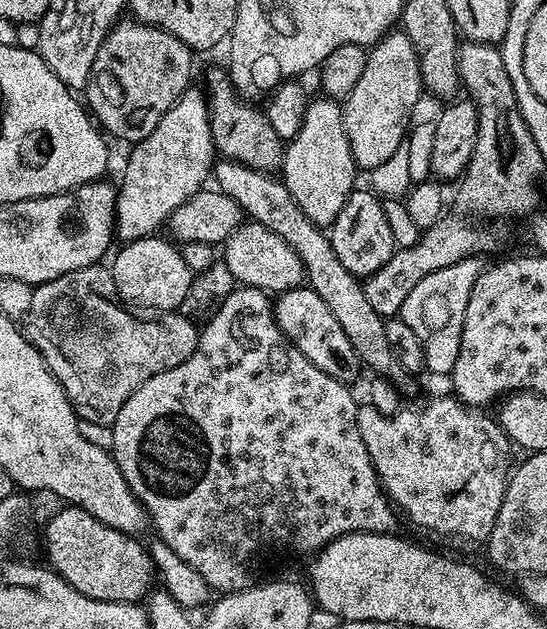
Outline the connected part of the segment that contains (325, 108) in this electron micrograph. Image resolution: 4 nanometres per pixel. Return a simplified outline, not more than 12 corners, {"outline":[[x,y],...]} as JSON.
{"outline":[[309,100],[282,180],[306,219],[330,227],[358,166],[341,106]]}

